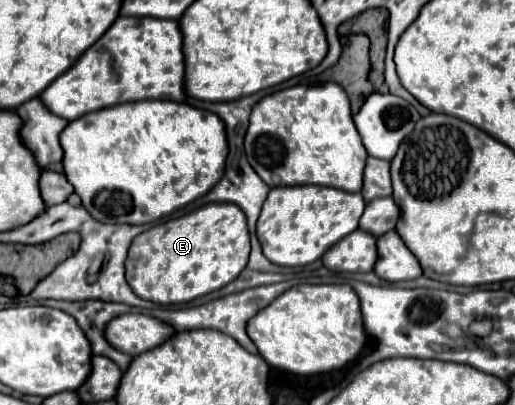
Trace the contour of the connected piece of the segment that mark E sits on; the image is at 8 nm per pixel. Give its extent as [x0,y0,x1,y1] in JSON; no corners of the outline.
[126,203,250,305]

